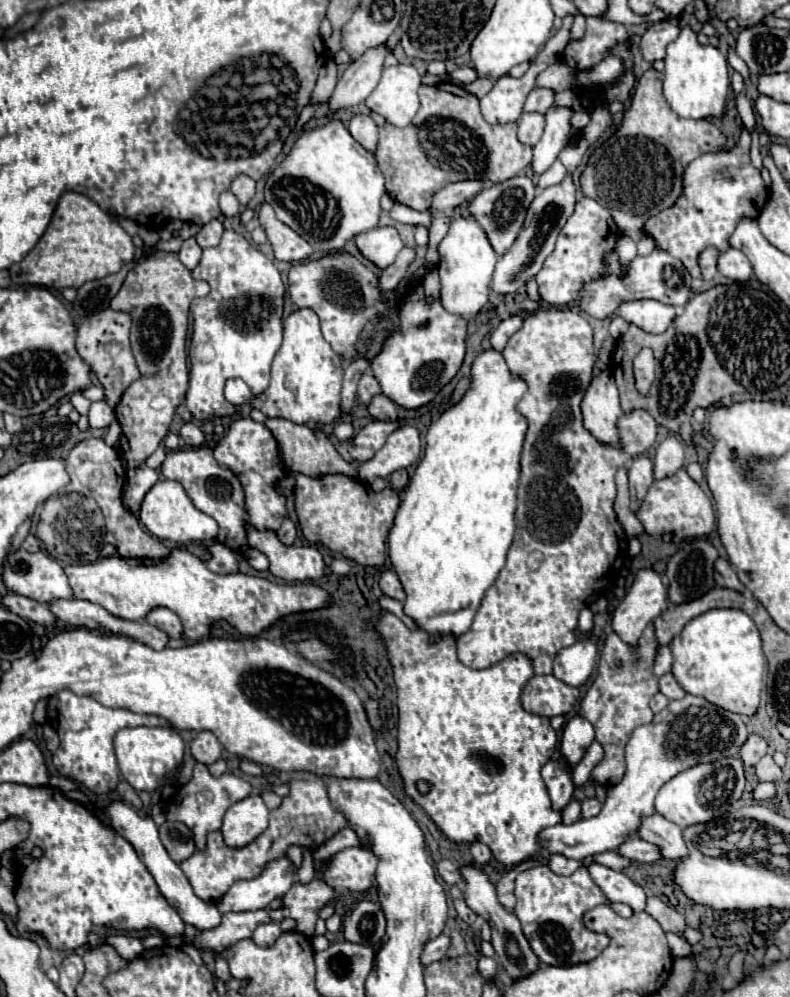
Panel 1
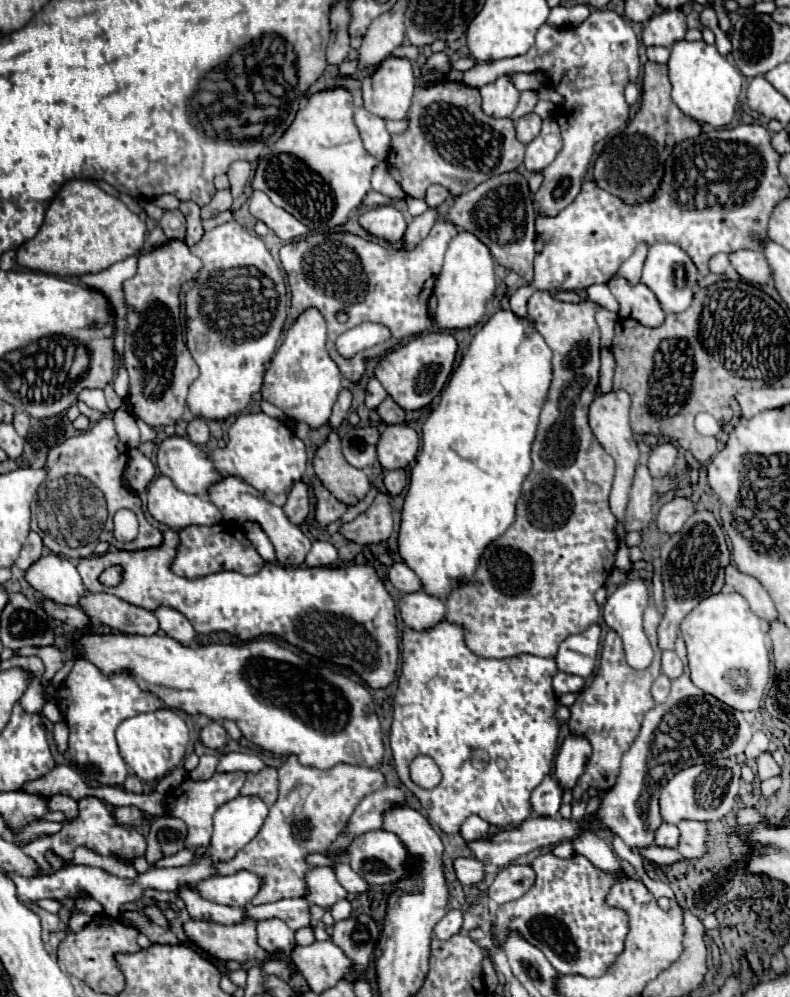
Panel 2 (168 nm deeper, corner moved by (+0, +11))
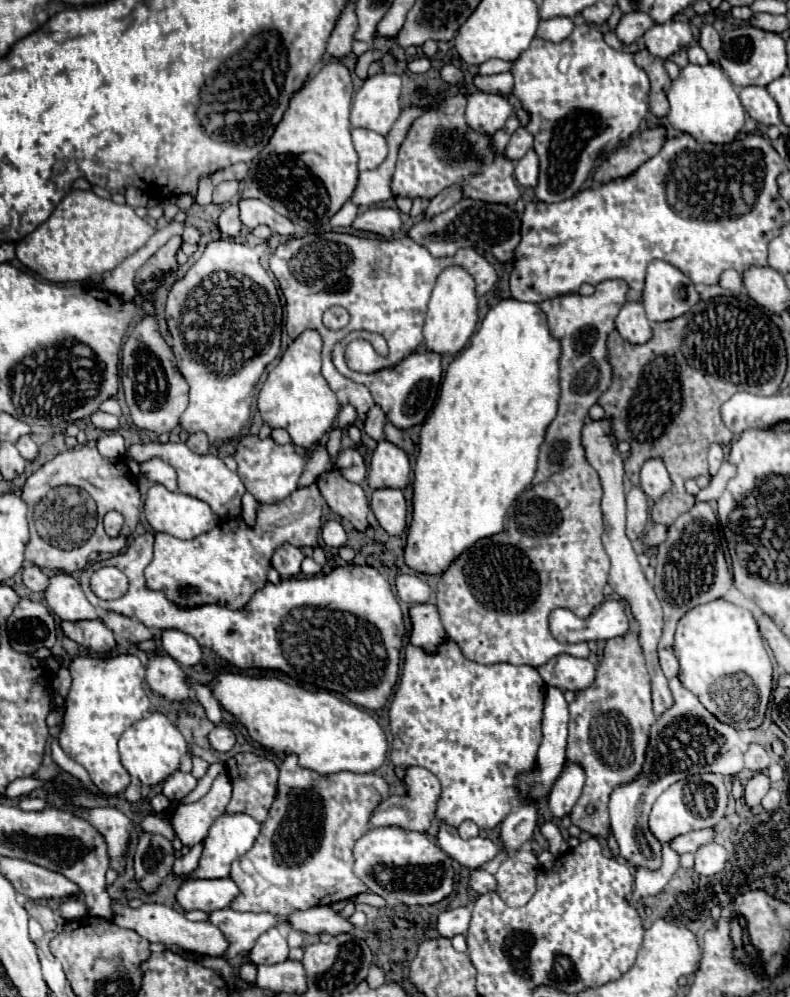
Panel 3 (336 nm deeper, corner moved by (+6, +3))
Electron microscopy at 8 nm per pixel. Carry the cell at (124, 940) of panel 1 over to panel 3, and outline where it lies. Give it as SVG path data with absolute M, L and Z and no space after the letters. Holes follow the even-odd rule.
M223 814L219 816L213 826L209 828L207 838L203 840L203 854L199 860L199 866L191 872L185 874L185 880L195 880L195 878L227 878L231 862L241 858L255 842L259 834L259 822L253 820L247 814Z

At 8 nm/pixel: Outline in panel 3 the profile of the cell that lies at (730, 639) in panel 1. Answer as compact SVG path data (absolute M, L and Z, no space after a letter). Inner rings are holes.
M713 600L707 604L701 604L693 610L689 610L677 624L677 632L675 632L675 642L673 642L673 650L675 656L681 664L681 672L679 678L683 682L683 686L693 692L699 702L713 714L717 716L721 722L731 724L735 728L757 728L763 722L769 698L771 698L771 660L769 654L765 650L765 642L763 636L773 636L773 624L759 624L755 622L753 614L745 608L739 608L731 602L725 600Z

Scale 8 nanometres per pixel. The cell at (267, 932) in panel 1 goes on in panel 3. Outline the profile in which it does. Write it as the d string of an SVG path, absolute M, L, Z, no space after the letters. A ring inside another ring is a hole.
M269 928L265 934L261 934L249 952L249 960L253 964L277 964L287 960L289 946L287 938L279 928Z

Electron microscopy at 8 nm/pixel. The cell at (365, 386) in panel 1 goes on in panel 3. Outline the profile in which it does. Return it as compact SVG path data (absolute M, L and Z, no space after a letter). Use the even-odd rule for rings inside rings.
M371 406L371 410L367 412L367 418L365 418L365 432L373 438L373 440L383 440L385 434L383 434L383 426L385 426L387 418L385 418L385 412L381 410L381 406Z

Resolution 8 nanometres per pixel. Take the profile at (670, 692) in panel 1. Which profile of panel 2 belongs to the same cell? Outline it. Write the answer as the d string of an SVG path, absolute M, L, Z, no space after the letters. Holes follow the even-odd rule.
M665 650L663 652L661 672L667 674L671 680L675 680L675 678L679 678L683 674L683 662L679 660L679 656L673 650Z

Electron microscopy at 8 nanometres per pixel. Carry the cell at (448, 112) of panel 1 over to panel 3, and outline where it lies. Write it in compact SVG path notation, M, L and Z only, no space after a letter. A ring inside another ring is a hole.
M457 94L413 122L405 142L401 144L397 168L391 182L395 196L411 200L433 198L449 186L459 186L461 194L473 200L515 204L521 198L521 192L515 186L511 174L513 160L509 160L505 154L497 154L491 148L491 136L469 128L463 116L465 104L467 98Z

